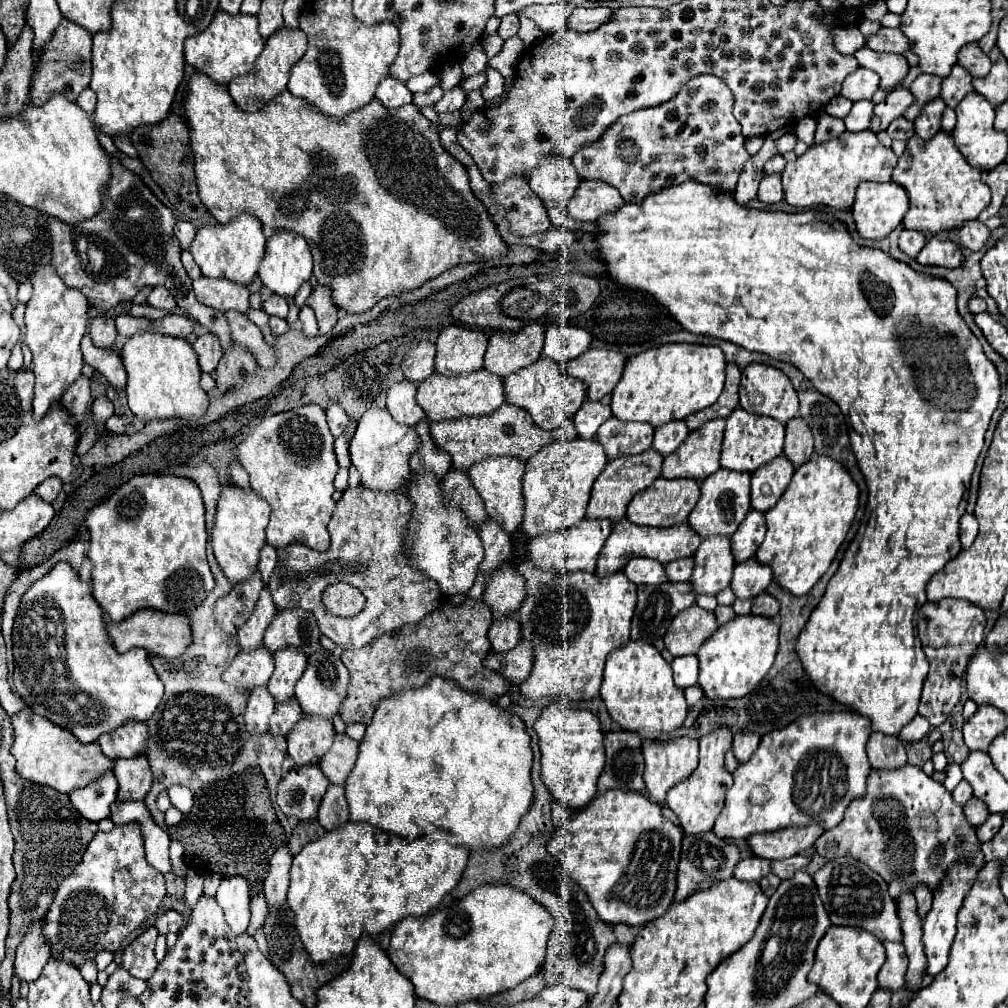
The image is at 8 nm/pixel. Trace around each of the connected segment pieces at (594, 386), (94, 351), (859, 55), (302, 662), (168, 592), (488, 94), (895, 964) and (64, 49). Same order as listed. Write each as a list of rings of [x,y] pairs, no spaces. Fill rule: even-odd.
[[[591,348],[571,360],[563,372],[585,384],[587,400],[601,400],[619,382],[627,358],[613,348]]]
[[[85,334],[81,340],[81,352],[83,352],[85,362],[91,364],[99,374],[103,374],[113,384],[113,388],[125,390],[127,374],[123,370],[123,362],[119,358],[119,352],[107,352],[107,350],[95,348],[89,334]]]
[[[861,48],[855,52],[855,58],[859,66],[879,74],[881,88],[885,90],[891,90],[909,72],[909,64],[901,54],[881,54],[881,52],[873,52],[871,48]]]
[[[289,646],[289,650],[277,650],[277,654],[273,654],[273,660],[275,672],[267,688],[277,702],[285,702],[289,700],[289,696],[293,696],[295,684],[307,666],[307,656],[301,654],[301,650],[293,650],[293,646]]]
[[[165,474],[133,476],[121,488],[117,488],[105,502],[89,510],[85,524],[89,530],[87,556],[93,564],[93,596],[113,622],[121,622],[123,618],[131,616],[141,608],[153,608],[171,614],[189,614],[201,604],[201,600],[207,598],[209,590],[213,590],[215,580],[205,556],[205,508],[201,492],[193,480]]]
[[[489,66],[485,68],[485,72],[487,72],[487,82],[485,82],[485,86],[481,88],[483,98],[485,98],[485,100],[495,100],[495,98],[503,92],[503,76],[501,76],[499,72],[491,70]]]
[[[883,942],[883,946],[887,950],[887,960],[879,970],[879,988],[897,992],[905,984],[905,972],[909,960],[901,942]]]
[[[61,20],[57,30],[53,32],[53,38],[45,44],[45,50],[39,54],[39,62],[33,70],[33,80],[31,80],[31,102],[33,104],[43,104],[53,92],[63,94],[69,100],[75,100],[91,80],[91,40],[93,34],[89,34],[85,28]]]

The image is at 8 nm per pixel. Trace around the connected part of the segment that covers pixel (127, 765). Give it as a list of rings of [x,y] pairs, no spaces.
[[[145,756],[131,758],[131,760],[117,760],[113,766],[113,774],[119,780],[117,800],[121,800],[121,802],[145,800],[145,796],[151,788],[151,782],[153,782],[149,762]]]

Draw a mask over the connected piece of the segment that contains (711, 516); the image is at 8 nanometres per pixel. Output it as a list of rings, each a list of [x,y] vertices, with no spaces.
[[[719,468],[717,474],[705,478],[705,482],[701,482],[701,498],[695,504],[693,512],[689,514],[691,528],[701,538],[713,534],[731,536],[743,522],[745,514],[751,510],[749,484],[751,484],[751,474],[733,474],[733,470],[725,470],[725,468]]]

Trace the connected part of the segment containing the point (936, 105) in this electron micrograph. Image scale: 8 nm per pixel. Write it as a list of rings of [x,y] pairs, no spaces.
[[[933,98],[933,102],[925,106],[925,110],[915,118],[915,134],[921,136],[923,140],[933,138],[941,128],[943,110],[945,110],[945,102],[941,102],[941,98]]]

